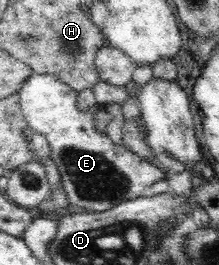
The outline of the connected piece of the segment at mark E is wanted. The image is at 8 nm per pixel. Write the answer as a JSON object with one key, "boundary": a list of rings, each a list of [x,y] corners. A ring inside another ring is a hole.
{"boundary":[[[32,75],[17,94],[20,96],[20,104],[27,124],[32,128],[32,131],[41,133],[49,142],[50,157],[59,169],[71,209],[106,212],[118,204],[145,195],[152,184],[168,177],[169,173],[164,173],[160,168],[143,159],[125,145],[115,144],[106,134],[106,130],[99,132],[94,126],[94,117],[98,113],[97,108],[93,107],[88,112],[79,110],[76,107],[77,93],[71,90],[70,86],[58,81],[56,77]]]}

